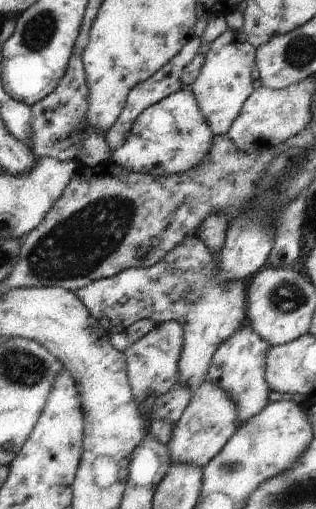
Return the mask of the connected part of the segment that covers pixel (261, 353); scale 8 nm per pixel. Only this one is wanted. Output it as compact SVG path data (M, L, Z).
M245 323L231 337L228 337L214 353L207 379L218 385L222 391L230 395L238 411L238 423L243 424L258 415L269 403L270 389L266 383L266 353L270 345Z

